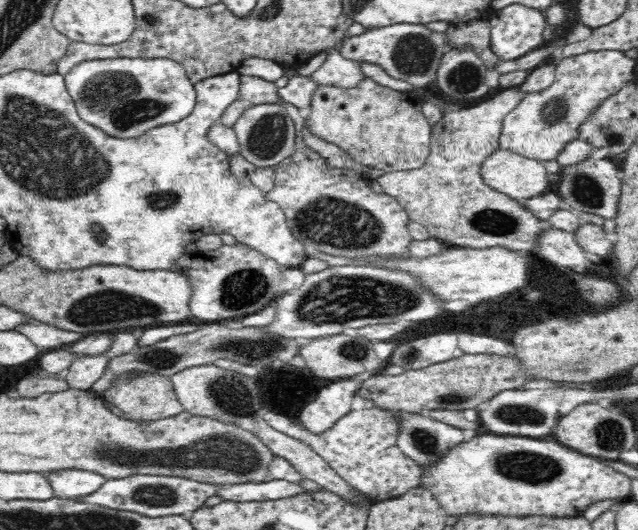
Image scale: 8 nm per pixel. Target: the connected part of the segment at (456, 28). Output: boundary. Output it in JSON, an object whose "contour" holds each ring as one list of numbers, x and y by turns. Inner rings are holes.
{"contour":[[471,20,469,22,451,23,447,30,447,37,451,39,448,46,472,46,472,49,484,60,484,64,491,68,500,58,493,54,490,42,490,22]]}

